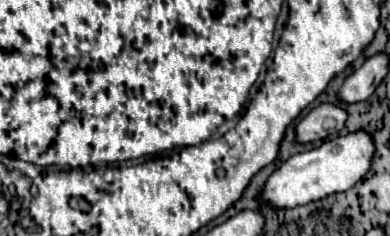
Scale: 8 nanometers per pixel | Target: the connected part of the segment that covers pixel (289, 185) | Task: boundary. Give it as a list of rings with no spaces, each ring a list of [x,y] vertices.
[[[365,131],[325,141],[321,147],[297,153],[289,157],[281,167],[277,167],[265,181],[259,199],[271,205],[273,209],[293,209],[299,205],[307,205],[311,201],[319,201],[327,195],[347,191],[371,169],[373,151],[373,141]]]

